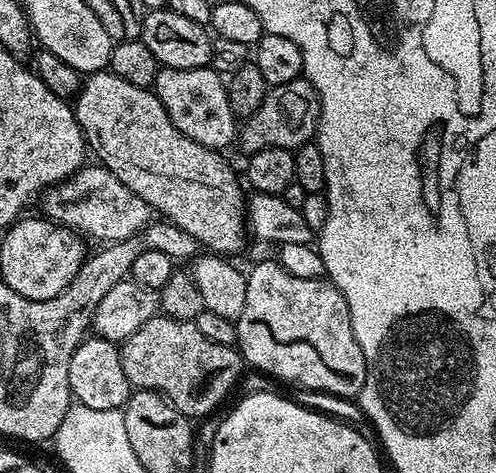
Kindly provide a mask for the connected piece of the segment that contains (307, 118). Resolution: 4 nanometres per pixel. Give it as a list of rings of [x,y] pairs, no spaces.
[[[299,76],[290,83],[269,88],[266,99],[262,99],[262,107],[239,126],[238,145],[241,145],[248,155],[266,147],[282,147],[295,151],[315,138],[316,128],[319,126],[320,96],[311,81]]]

